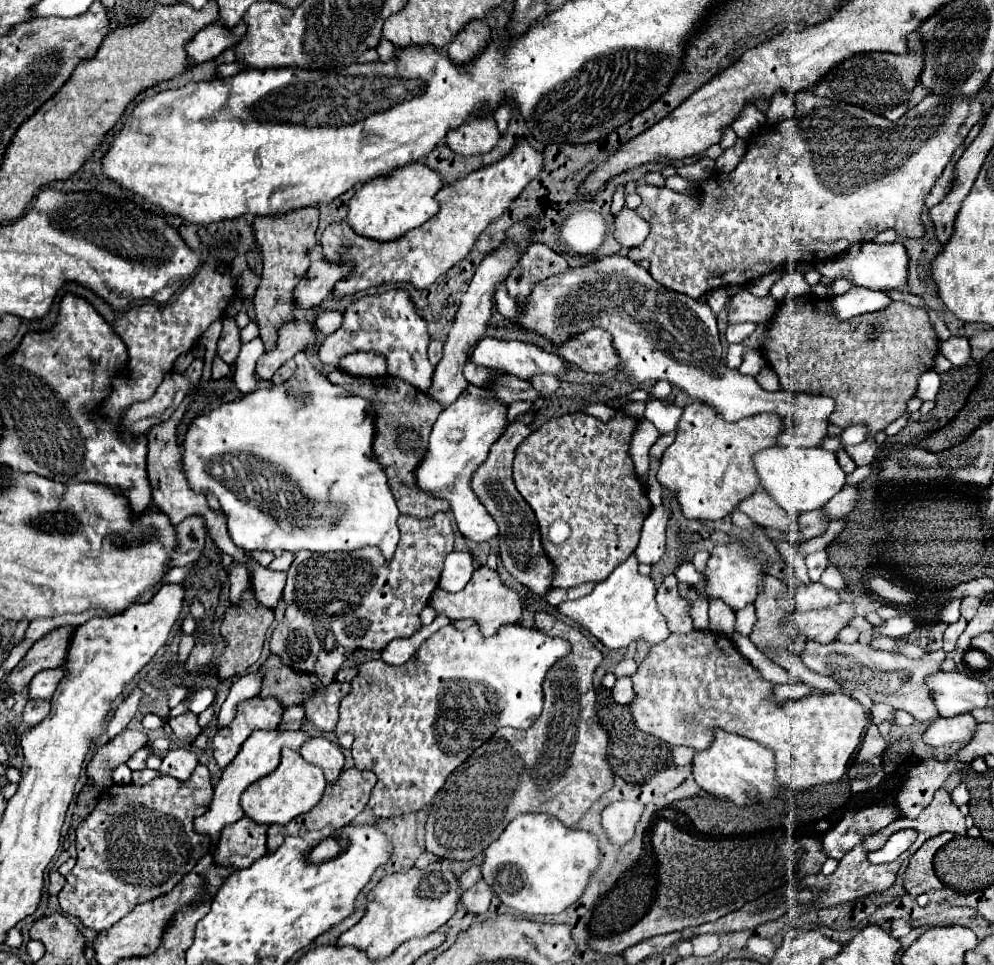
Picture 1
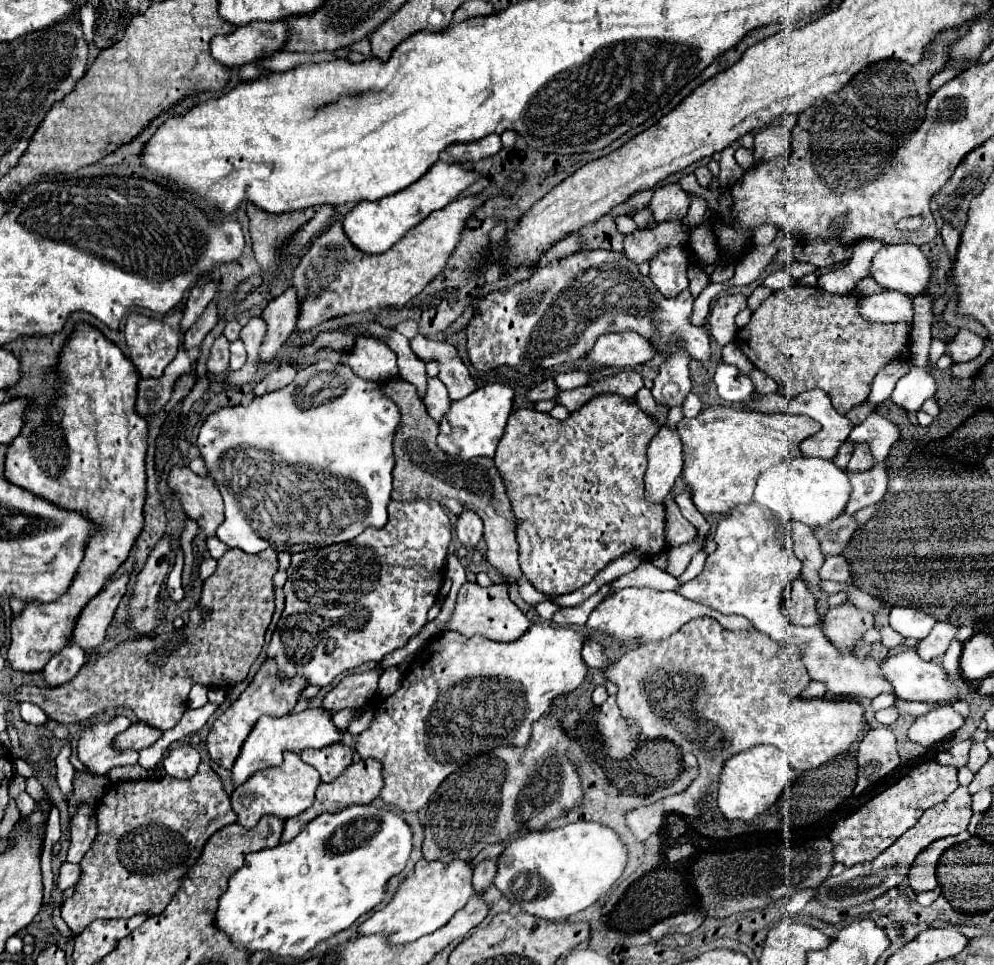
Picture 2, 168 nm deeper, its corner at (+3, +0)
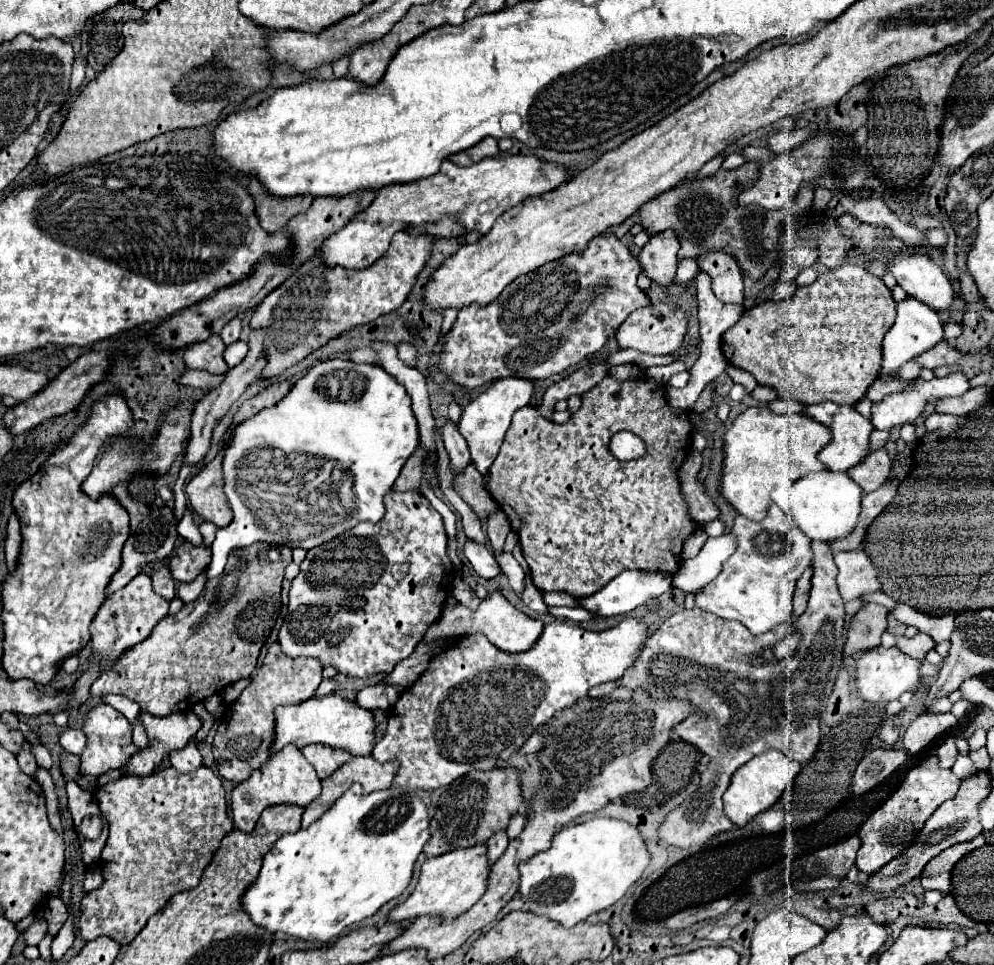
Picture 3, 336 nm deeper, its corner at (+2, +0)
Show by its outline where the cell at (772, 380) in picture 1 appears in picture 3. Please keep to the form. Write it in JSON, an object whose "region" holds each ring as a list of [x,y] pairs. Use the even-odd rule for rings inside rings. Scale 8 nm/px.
{"region":[[[757,385],[755,391],[751,393],[753,399],[757,401],[763,401],[763,403],[769,403],[773,399],[777,399],[777,391],[773,391],[773,387],[765,387],[765,385]]]}

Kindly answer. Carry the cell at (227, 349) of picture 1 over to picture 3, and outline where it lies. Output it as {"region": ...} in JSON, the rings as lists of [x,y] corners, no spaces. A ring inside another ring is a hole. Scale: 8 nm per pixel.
{"region":[[[213,335],[203,343],[187,347],[183,353],[183,361],[187,369],[203,369],[213,375],[223,375],[229,369],[223,359],[223,351],[225,343],[221,341],[219,335]]]}

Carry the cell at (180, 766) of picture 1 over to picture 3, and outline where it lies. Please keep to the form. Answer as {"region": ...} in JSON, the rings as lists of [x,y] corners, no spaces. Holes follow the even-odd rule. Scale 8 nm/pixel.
{"region":[[[195,741],[187,743],[183,749],[177,749],[169,755],[171,765],[181,773],[191,773],[193,769],[199,769],[203,765],[203,757],[195,745]]]}

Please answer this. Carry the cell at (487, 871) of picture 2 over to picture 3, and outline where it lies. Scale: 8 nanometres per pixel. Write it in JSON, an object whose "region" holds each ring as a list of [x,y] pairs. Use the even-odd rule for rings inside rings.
{"region":[[[497,831],[489,841],[487,841],[487,847],[489,847],[489,861],[495,863],[507,849],[507,843],[509,843],[509,837],[505,831]]]}

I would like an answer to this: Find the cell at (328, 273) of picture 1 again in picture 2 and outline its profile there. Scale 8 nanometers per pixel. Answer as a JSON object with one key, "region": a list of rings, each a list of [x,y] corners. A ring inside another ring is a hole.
{"region":[[[288,287],[280,297],[276,297],[266,305],[262,319],[268,323],[268,333],[266,333],[264,345],[260,347],[262,361],[270,361],[274,353],[288,341],[290,333],[296,329],[300,305],[302,305],[302,299],[298,297],[294,287]]]}

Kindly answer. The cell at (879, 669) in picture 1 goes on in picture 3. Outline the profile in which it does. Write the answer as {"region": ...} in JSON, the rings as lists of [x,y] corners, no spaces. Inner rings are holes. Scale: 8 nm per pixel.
{"region":[[[771,505],[767,517],[759,523],[739,515],[733,525],[737,537],[737,551],[725,561],[723,571],[715,577],[695,605],[703,611],[715,613],[721,619],[743,623],[753,635],[771,631],[777,625],[793,621],[793,591],[797,579],[811,565],[811,541],[797,529],[797,523],[787,511]]]}

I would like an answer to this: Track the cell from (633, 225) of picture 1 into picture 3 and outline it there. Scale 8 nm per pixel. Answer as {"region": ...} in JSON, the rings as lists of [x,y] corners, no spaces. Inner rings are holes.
{"region":[[[659,233],[651,237],[639,255],[645,275],[659,287],[675,285],[677,271],[677,237],[673,233]]]}

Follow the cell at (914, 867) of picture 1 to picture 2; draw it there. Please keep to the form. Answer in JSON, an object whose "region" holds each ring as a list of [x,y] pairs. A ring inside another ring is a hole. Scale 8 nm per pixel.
{"region":[[[962,831],[958,835],[950,835],[950,837],[942,837],[938,841],[934,841],[932,845],[928,845],[928,849],[922,849],[920,855],[916,857],[916,861],[912,863],[912,869],[908,873],[908,883],[916,893],[922,891],[934,891],[938,887],[936,881],[936,861],[940,857],[940,853],[952,845],[958,845],[962,841],[966,841],[968,837],[972,837],[968,831]]]}

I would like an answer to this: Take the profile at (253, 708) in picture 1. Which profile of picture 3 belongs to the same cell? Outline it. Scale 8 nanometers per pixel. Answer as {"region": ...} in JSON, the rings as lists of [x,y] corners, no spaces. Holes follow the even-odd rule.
{"region":[[[275,641],[257,671],[257,677],[243,689],[239,699],[227,707],[223,719],[217,725],[217,733],[213,737],[213,757],[219,775],[229,781],[241,783],[251,775],[253,769],[265,763],[271,757],[271,745],[275,741],[275,707],[289,705],[293,703],[293,699],[313,697],[321,681],[323,665],[319,659],[289,657]]]}

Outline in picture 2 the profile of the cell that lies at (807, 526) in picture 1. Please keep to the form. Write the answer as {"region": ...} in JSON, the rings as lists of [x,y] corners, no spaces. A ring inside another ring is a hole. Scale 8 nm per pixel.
{"region":[[[842,513],[836,517],[836,521],[830,521],[824,527],[816,527],[814,535],[820,541],[824,555],[838,555],[846,549],[854,531],[856,531],[856,523],[852,515]]]}

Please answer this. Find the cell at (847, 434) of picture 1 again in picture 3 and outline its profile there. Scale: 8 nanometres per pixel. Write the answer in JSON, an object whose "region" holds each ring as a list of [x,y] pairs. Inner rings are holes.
{"region":[[[905,299],[897,303],[897,317],[895,317],[892,328],[883,339],[882,368],[889,373],[895,373],[903,363],[911,361],[915,355],[921,355],[923,351],[935,347],[937,343],[945,341],[943,337],[943,317],[933,311],[931,307],[923,305],[917,299]]]}

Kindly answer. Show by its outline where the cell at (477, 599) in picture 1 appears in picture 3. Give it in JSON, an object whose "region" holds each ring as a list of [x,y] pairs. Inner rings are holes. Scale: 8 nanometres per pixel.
{"region":[[[495,591],[493,595],[489,595],[485,601],[481,601],[477,611],[471,611],[463,605],[455,605],[453,609],[445,609],[439,617],[439,621],[435,621],[429,629],[429,633],[425,635],[425,641],[435,641],[437,637],[449,637],[453,633],[461,633],[461,635],[471,635],[471,633],[483,633],[497,649],[505,651],[505,653],[523,653],[529,651],[535,641],[541,637],[545,623],[527,617],[525,613],[521,613],[519,609],[515,609],[499,591]]]}

